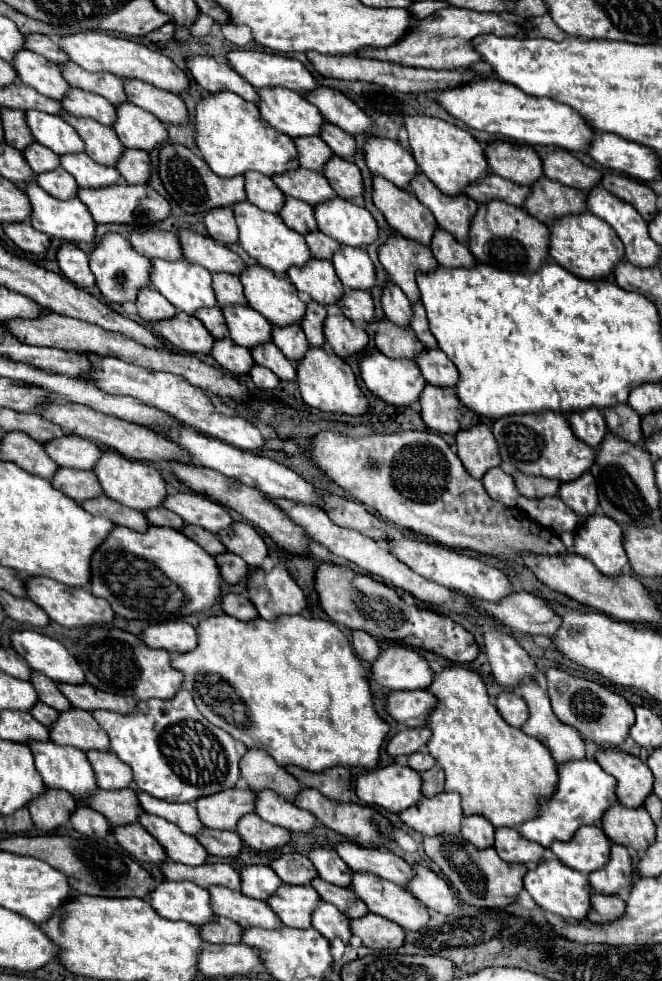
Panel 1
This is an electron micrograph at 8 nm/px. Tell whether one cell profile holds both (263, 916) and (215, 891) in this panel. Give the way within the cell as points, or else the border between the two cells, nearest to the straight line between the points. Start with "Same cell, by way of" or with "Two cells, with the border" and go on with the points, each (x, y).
Same cell, by way of (258, 918), (244, 906)

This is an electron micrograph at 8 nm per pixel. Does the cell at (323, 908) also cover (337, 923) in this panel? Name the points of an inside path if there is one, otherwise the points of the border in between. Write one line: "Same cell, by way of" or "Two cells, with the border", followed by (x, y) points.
Same cell, by way of (330, 915)

